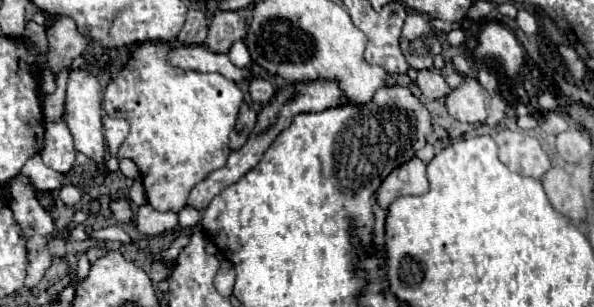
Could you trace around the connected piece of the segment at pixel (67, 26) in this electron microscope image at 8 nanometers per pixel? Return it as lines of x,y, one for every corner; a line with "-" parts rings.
58,18
50,28
50,56
46,56
46,64
54,68
58,74
62,66
70,66
74,58
78,58
86,46
90,44
76,28
76,24
70,18

